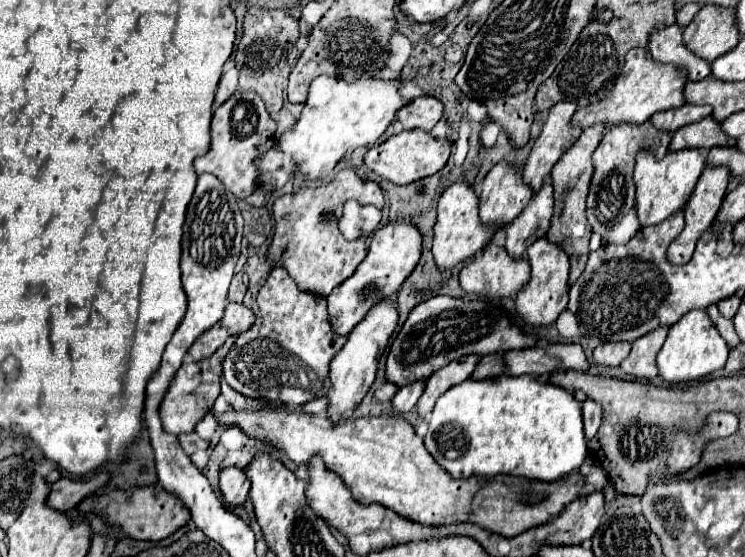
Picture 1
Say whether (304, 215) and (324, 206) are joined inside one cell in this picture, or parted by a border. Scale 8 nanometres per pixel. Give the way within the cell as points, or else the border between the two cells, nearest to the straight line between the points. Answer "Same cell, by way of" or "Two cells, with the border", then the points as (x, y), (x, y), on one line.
Same cell, by way of (314, 210)

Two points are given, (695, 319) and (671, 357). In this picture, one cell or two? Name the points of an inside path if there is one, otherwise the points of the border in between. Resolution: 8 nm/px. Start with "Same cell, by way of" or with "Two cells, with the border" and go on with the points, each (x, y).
Same cell, by way of (695, 345)

